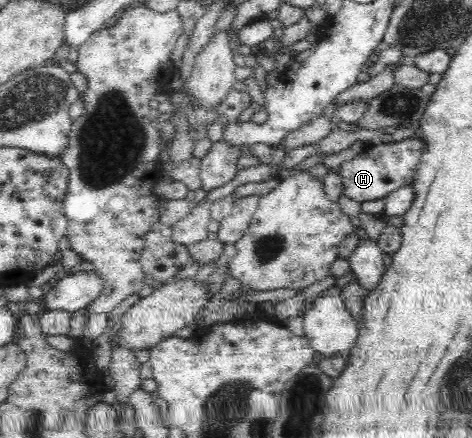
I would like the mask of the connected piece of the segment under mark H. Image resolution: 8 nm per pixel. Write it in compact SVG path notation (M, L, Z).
M418 136L392 140L392 144L384 144L379 139L372 148L364 149L353 159L342 163L338 172L343 178L343 194L358 202L384 199L392 190L411 184L422 153L423 141Z

